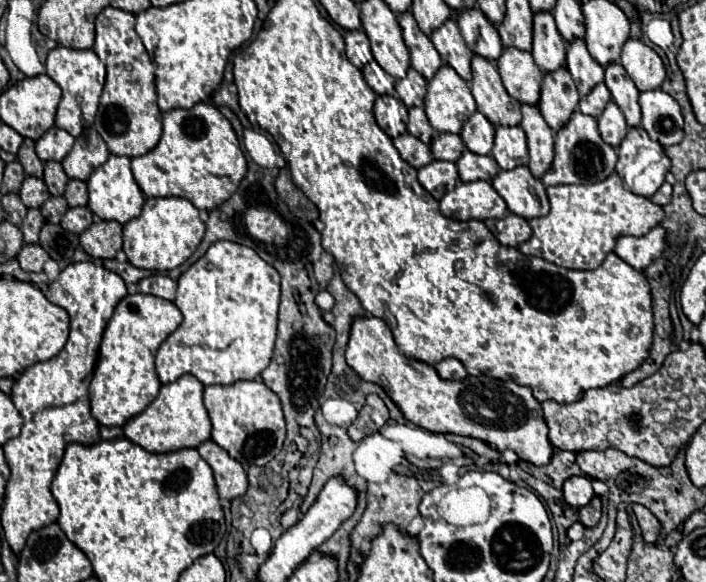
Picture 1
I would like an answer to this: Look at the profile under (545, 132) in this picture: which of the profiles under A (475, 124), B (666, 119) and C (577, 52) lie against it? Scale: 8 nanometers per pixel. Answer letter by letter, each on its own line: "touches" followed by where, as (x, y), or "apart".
A: apart
B: apart
C: apart

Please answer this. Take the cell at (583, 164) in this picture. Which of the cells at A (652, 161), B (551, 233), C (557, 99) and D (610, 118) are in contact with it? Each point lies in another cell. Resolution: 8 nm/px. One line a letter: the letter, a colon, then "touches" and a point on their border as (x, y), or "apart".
A: touches (616, 160)
B: touches (581, 183)
C: touches (565, 121)
D: touches (602, 137)

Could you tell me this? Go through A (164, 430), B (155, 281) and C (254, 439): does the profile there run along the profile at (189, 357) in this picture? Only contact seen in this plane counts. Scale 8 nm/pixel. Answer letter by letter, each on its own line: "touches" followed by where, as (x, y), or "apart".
A: touches (183, 375)
B: touches (176, 290)
C: touches (232, 382)

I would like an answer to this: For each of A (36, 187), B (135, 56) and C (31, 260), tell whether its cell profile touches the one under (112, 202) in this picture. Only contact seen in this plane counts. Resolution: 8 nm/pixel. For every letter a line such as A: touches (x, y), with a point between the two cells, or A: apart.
A: apart
B: touches (120, 155)
C: apart

